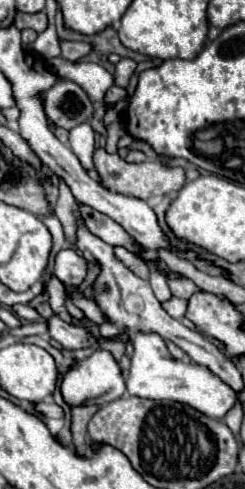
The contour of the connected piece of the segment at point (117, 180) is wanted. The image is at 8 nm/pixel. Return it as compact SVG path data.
M99 149L93 153L93 163L101 177L101 187L105 187L113 193L121 193L121 195L129 195L129 197L137 197L137 199L149 199L153 195L177 193L185 185L185 171L181 167L167 167L161 161L127 163L117 153L109 155L105 149Z

